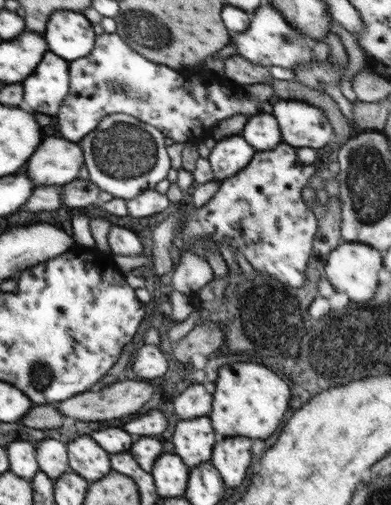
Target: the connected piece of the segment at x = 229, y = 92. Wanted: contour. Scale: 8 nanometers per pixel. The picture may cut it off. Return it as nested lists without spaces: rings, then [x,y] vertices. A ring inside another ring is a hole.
[[[104,32],[95,37],[92,51],[86,57],[69,62],[70,87],[66,97],[60,104],[58,113],[54,116],[58,135],[74,143],[96,129],[100,120],[111,113],[127,113],[144,123],[159,129],[165,137],[170,137],[176,143],[193,142],[194,137],[202,135],[206,129],[213,129],[222,121],[234,115],[253,116],[262,109],[262,102],[248,94],[247,87],[235,85],[225,77],[206,79],[201,74],[182,75],[182,70],[174,70],[167,65],[157,64],[142,57],[140,53],[126,45],[115,33]]]

